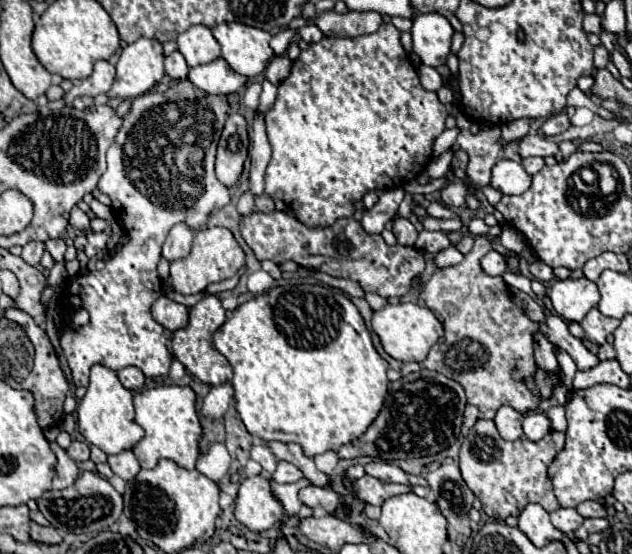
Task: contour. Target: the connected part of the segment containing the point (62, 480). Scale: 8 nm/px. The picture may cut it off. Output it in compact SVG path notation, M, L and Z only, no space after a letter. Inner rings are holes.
M49 441L49 443L51 443L51 449L53 449L55 455L57 455L57 467L55 467L57 475L55 475L55 479L53 479L53 489L69 487L69 485L77 479L79 469L77 469L75 461L73 461L55 441Z

